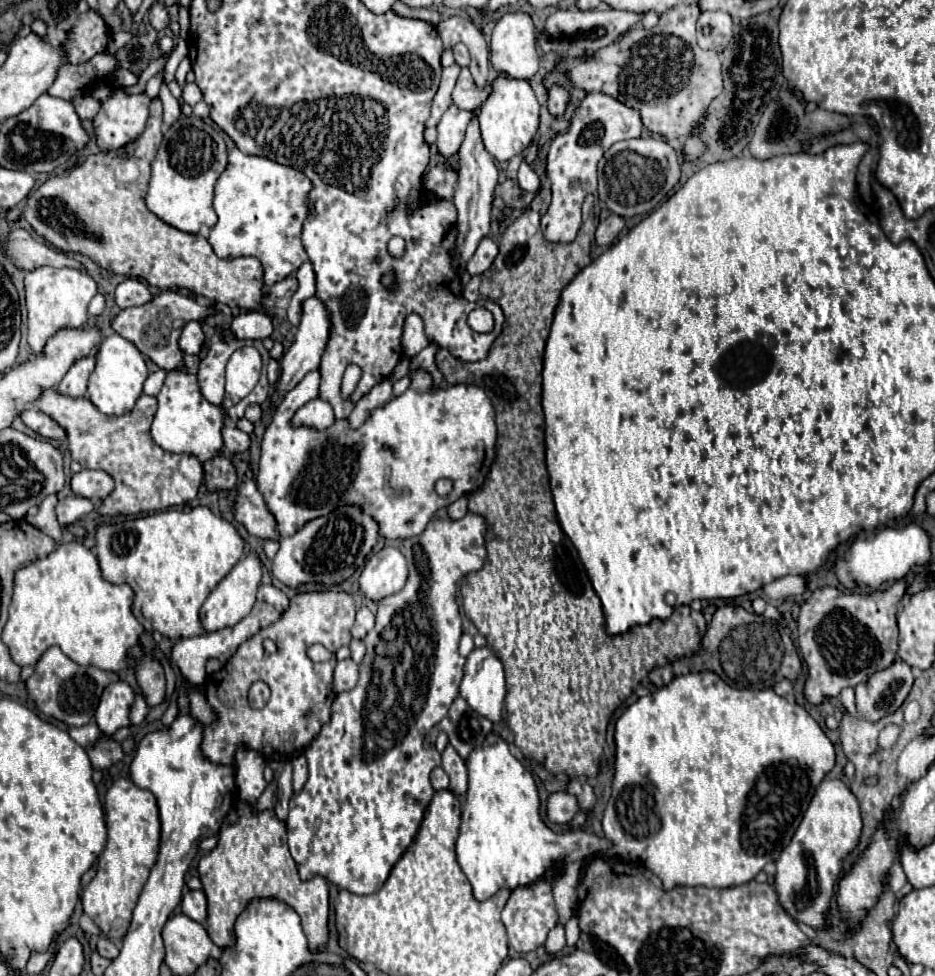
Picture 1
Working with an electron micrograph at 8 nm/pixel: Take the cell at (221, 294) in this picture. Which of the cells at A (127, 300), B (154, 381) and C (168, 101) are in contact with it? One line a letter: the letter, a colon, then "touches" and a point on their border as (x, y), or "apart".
A: touches (137, 278)
B: apart
C: touches (162, 109)

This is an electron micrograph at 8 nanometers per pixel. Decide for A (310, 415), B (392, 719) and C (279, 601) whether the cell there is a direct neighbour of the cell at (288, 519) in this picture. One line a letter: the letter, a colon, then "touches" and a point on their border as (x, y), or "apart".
A: touches (305, 426)
B: touches (421, 532)
C: apart

